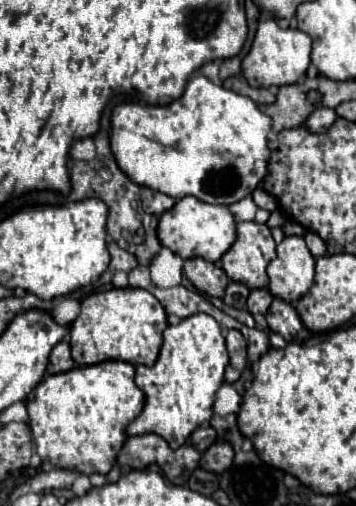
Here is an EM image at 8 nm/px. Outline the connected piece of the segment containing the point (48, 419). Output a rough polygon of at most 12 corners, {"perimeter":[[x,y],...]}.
{"perimeter":[[130,362],[46,376],[26,398],[44,464],[108,474],[146,396]]}

